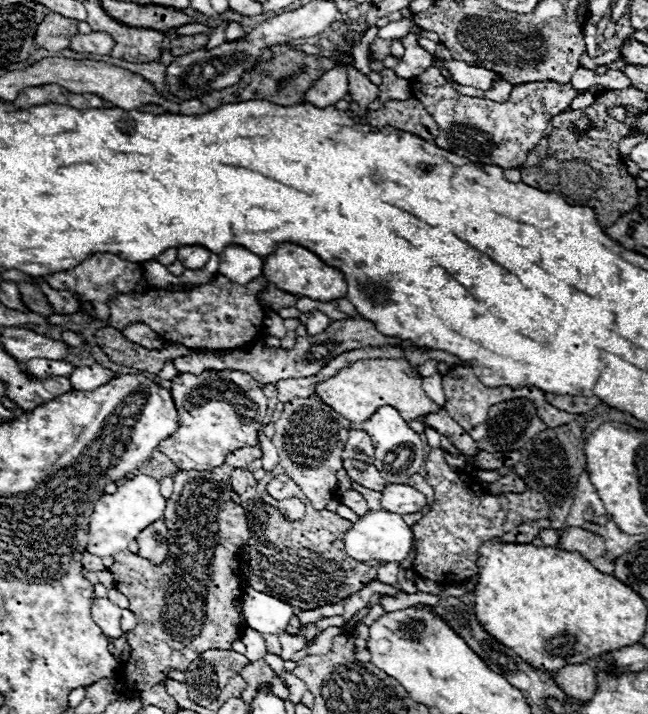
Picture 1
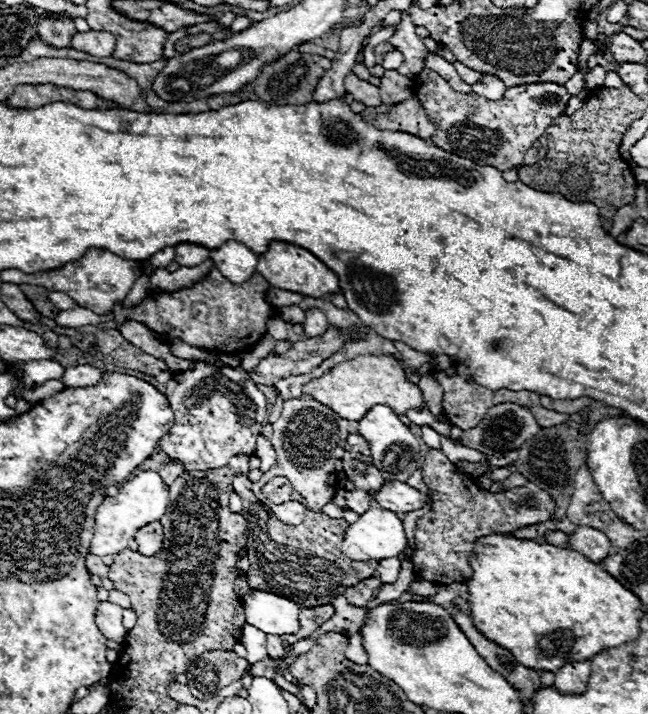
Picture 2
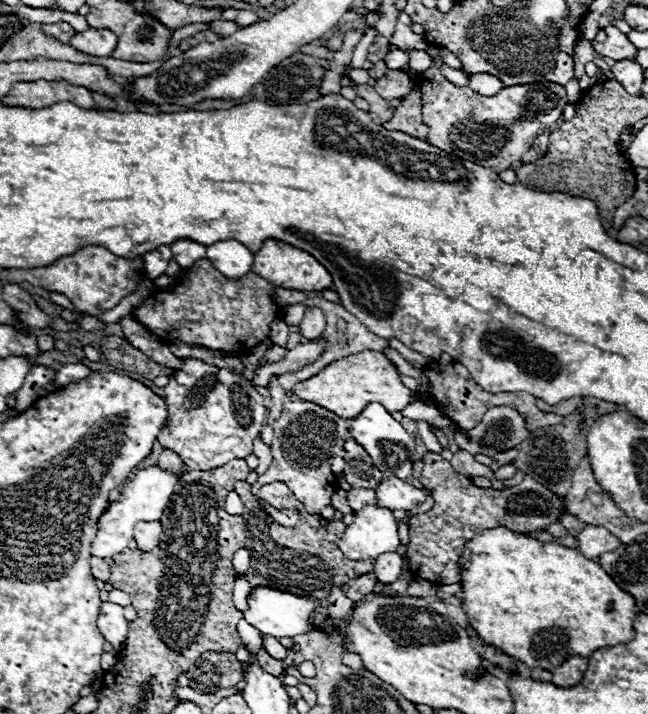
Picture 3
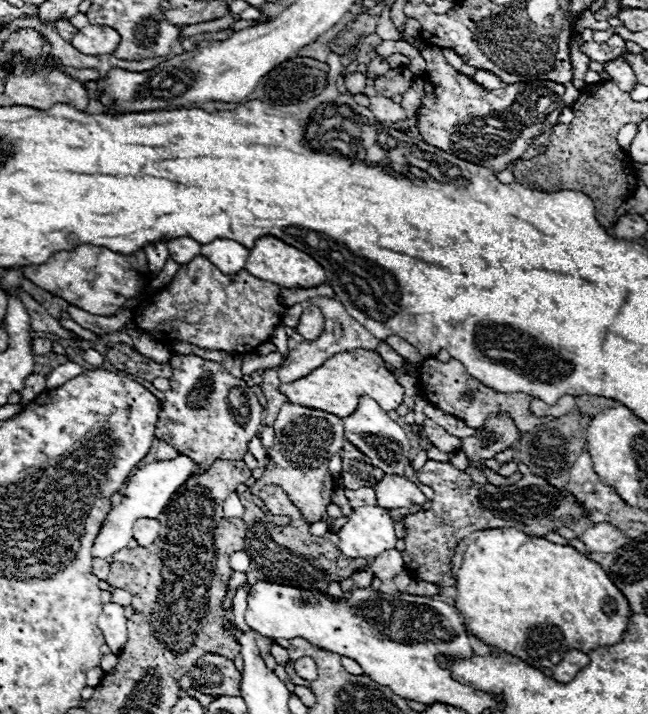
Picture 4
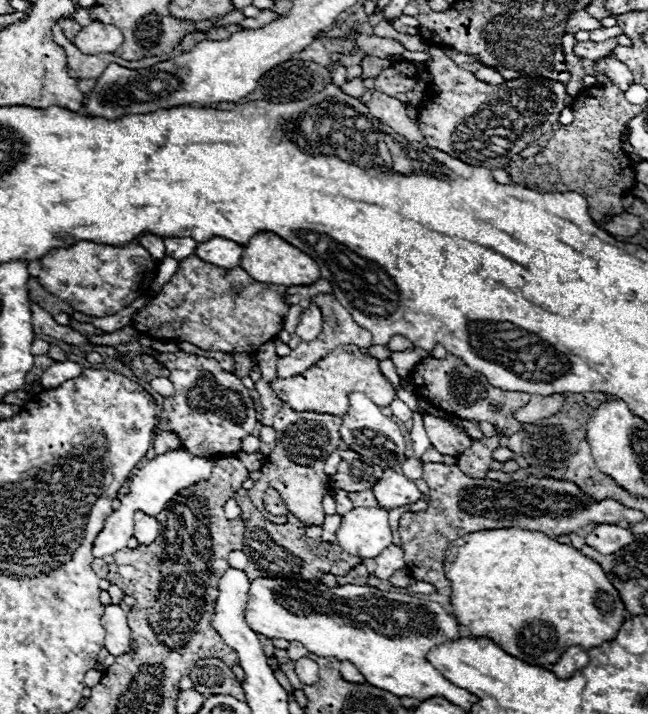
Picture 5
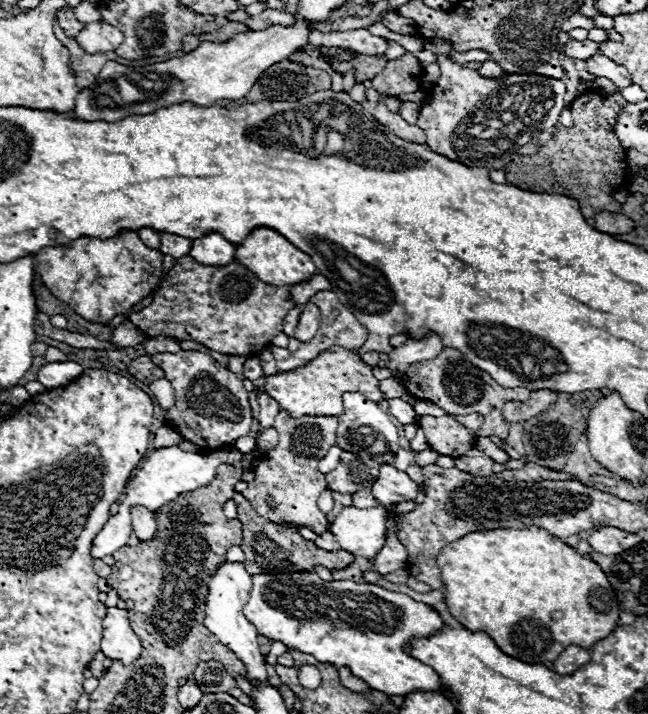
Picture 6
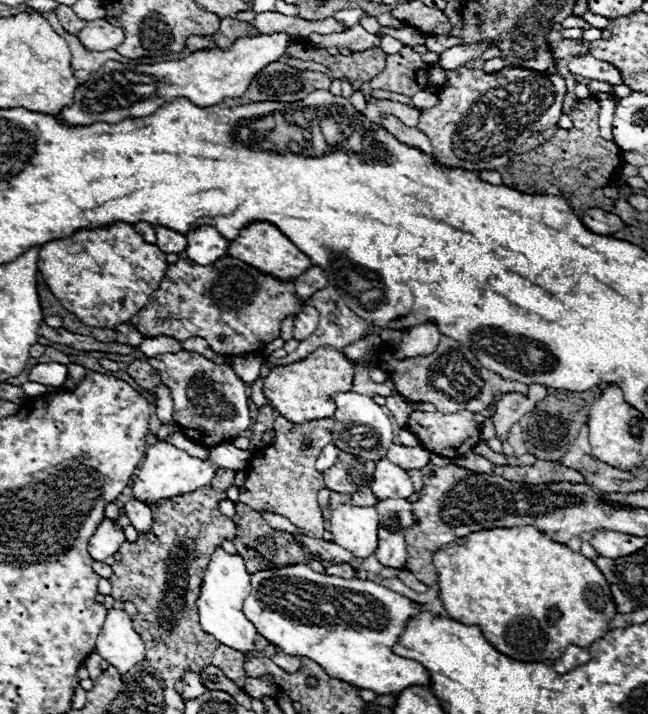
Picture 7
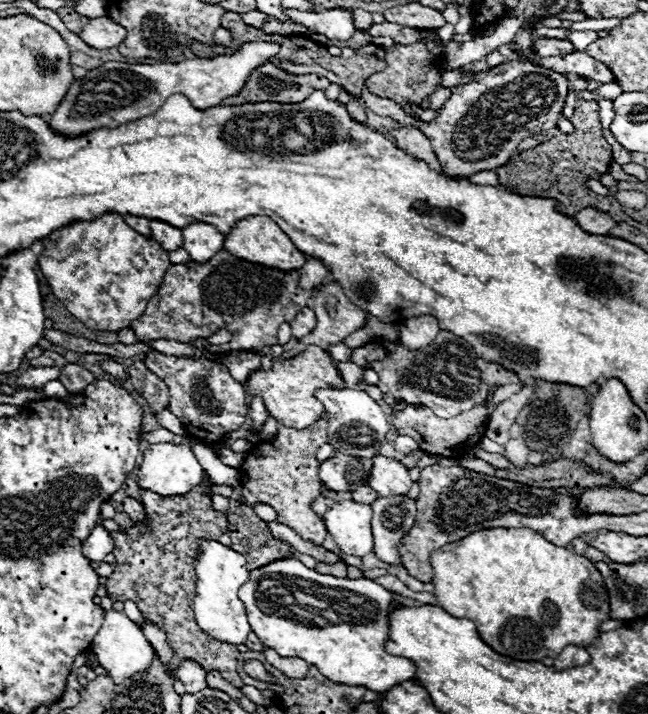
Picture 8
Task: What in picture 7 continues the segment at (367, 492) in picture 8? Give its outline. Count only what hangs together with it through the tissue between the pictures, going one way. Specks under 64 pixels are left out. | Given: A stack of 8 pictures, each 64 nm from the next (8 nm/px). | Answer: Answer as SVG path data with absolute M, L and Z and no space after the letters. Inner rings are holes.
M364 486L352 494L352 502L358 506L374 506L378 502L378 498L374 496L374 492L368 486Z

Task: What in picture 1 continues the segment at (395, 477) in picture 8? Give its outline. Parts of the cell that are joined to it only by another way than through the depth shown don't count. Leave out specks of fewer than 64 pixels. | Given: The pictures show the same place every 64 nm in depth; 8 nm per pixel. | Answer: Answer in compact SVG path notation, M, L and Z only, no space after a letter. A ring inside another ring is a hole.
M388 484L382 490L380 504L394 514L414 514L426 506L426 496L408 484Z

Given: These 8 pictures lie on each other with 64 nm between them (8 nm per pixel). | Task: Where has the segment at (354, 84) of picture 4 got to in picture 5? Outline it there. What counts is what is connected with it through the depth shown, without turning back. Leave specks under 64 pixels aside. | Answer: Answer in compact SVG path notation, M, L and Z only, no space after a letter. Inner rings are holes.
M354 78L352 82L346 82L346 84L342 86L342 90L344 90L346 94L352 94L352 96L360 98L360 96L366 92L366 88L364 88L364 80L362 80L362 78Z

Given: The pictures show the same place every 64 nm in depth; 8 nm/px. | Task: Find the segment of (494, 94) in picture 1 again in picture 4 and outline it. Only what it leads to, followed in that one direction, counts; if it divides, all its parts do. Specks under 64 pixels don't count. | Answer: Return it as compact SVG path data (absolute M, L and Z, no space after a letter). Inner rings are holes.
M476 70L476 74L472 76L480 86L484 86L486 90L494 90L494 88L502 88L502 80L498 76L494 76L492 72L486 72L486 70Z

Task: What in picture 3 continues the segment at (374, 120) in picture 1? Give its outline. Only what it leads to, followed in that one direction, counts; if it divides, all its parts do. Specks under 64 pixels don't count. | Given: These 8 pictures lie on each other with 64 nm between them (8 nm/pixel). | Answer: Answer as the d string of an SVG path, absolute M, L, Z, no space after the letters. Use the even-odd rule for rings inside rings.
M418 86L412 88L410 94L406 94L400 102L400 106L396 108L396 116L388 122L384 122L384 128L390 130L398 130L398 132L406 132L410 136L418 136L424 138L428 134L428 126L422 124L422 92Z

